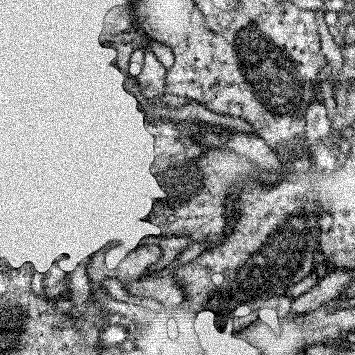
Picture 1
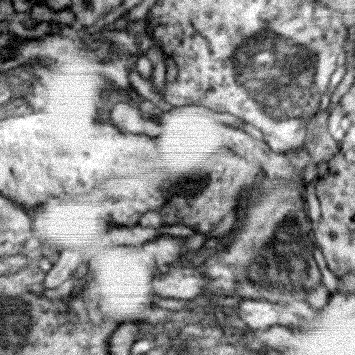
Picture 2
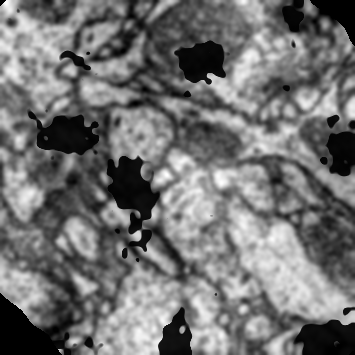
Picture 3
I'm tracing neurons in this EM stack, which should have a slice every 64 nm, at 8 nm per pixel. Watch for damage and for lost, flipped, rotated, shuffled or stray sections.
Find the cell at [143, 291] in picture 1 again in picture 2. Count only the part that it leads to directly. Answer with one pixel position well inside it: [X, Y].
[188, 283]

